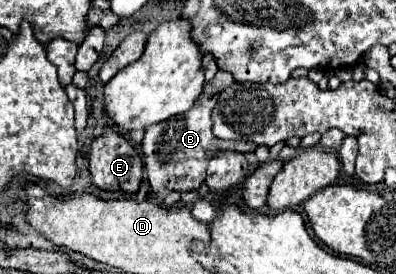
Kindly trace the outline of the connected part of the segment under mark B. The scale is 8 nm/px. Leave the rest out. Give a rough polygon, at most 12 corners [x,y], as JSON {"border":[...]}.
{"border":[[219,70],[189,112],[145,128],[151,190],[199,188],[219,150],[255,142],[221,140],[211,128],[219,94],[235,80]]}

